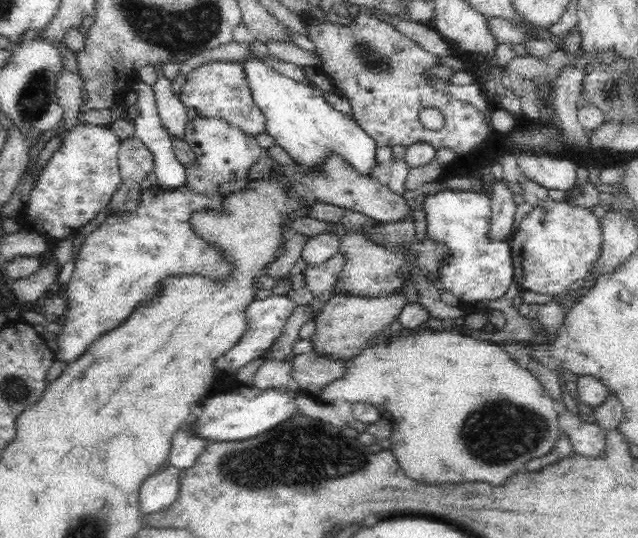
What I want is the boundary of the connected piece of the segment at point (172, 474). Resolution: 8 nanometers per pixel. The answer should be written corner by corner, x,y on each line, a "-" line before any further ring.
172,465
162,473
148,477
139,491
139,506
143,517
170,507
179,496
180,470

